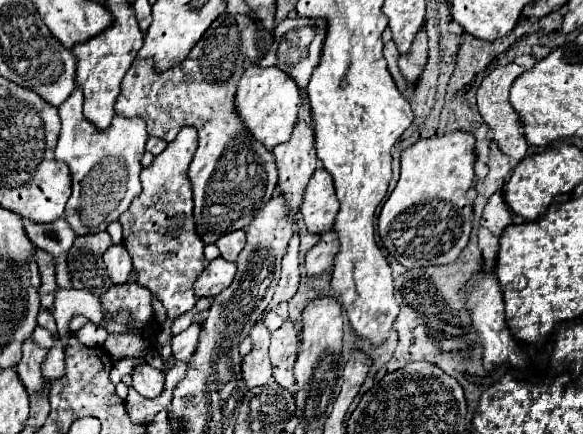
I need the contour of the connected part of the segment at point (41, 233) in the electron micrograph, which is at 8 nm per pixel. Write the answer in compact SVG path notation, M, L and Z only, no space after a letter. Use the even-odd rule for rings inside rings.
M24 219L24 229L26 229L28 239L38 249L50 253L52 257L60 257L62 253L66 253L76 239L74 231L68 227L68 223L64 219L58 219L54 223L46 223L46 225L30 223L28 219Z

